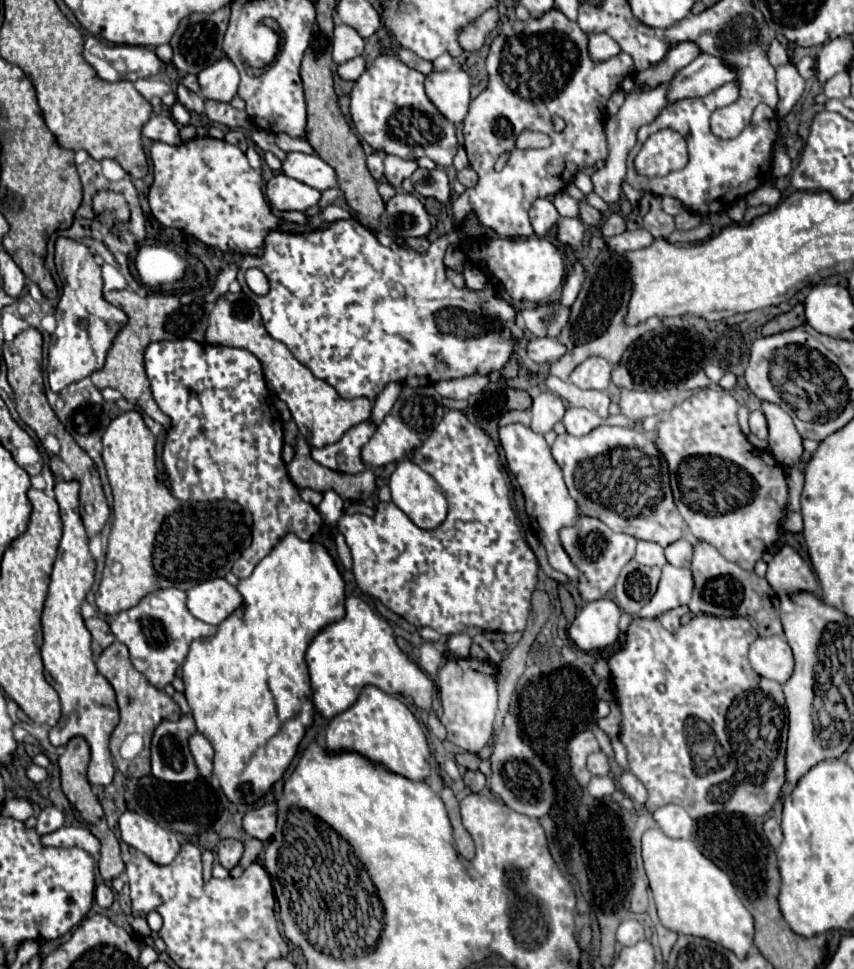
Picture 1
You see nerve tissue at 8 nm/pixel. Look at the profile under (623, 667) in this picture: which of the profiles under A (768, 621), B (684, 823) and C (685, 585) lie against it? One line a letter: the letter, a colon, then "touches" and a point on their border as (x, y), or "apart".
A: touches (740, 615)
B: touches (677, 805)
C: touches (646, 618)

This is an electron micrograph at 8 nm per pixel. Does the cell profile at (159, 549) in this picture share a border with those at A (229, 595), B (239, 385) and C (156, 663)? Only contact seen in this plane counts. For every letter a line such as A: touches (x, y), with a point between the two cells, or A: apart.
A: touches (204, 581)
B: touches (228, 500)
C: touches (153, 591)

